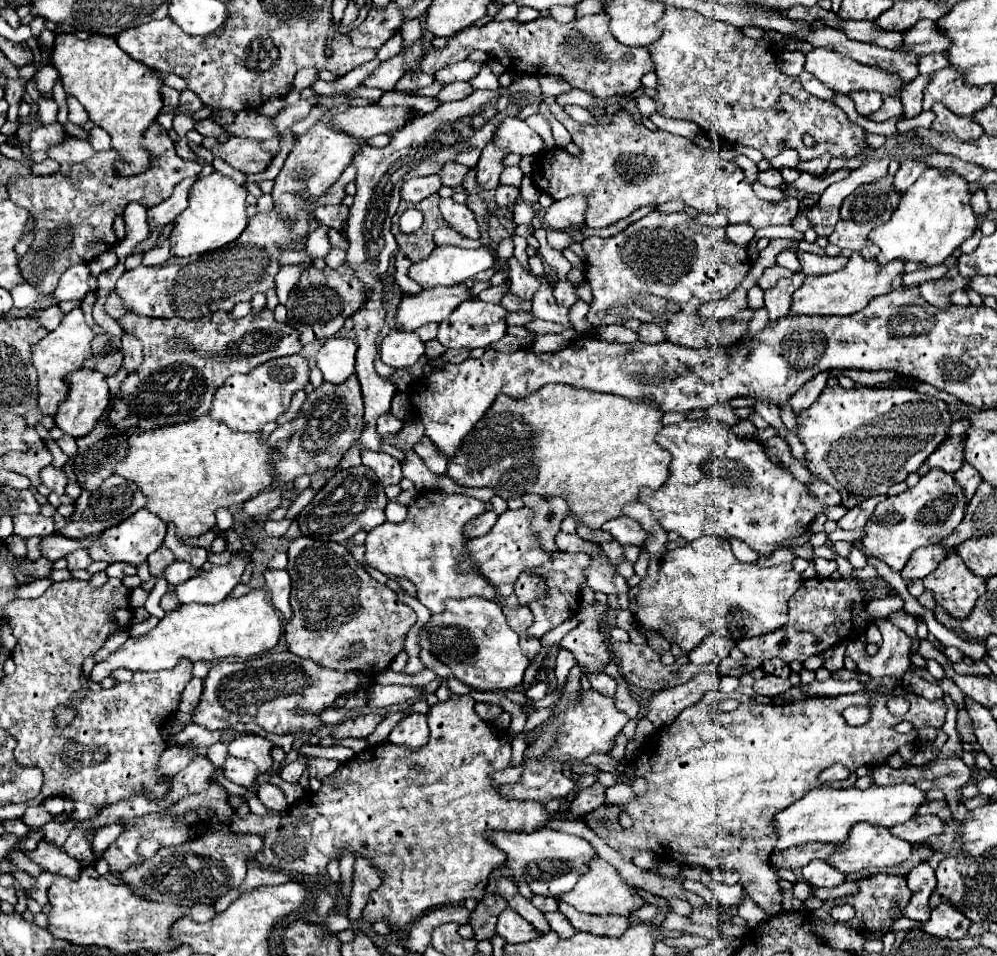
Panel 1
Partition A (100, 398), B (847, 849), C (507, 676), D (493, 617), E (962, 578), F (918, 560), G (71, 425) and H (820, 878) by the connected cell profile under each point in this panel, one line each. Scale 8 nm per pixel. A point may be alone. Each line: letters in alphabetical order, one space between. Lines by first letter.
A G
B
C D
E
F
H

